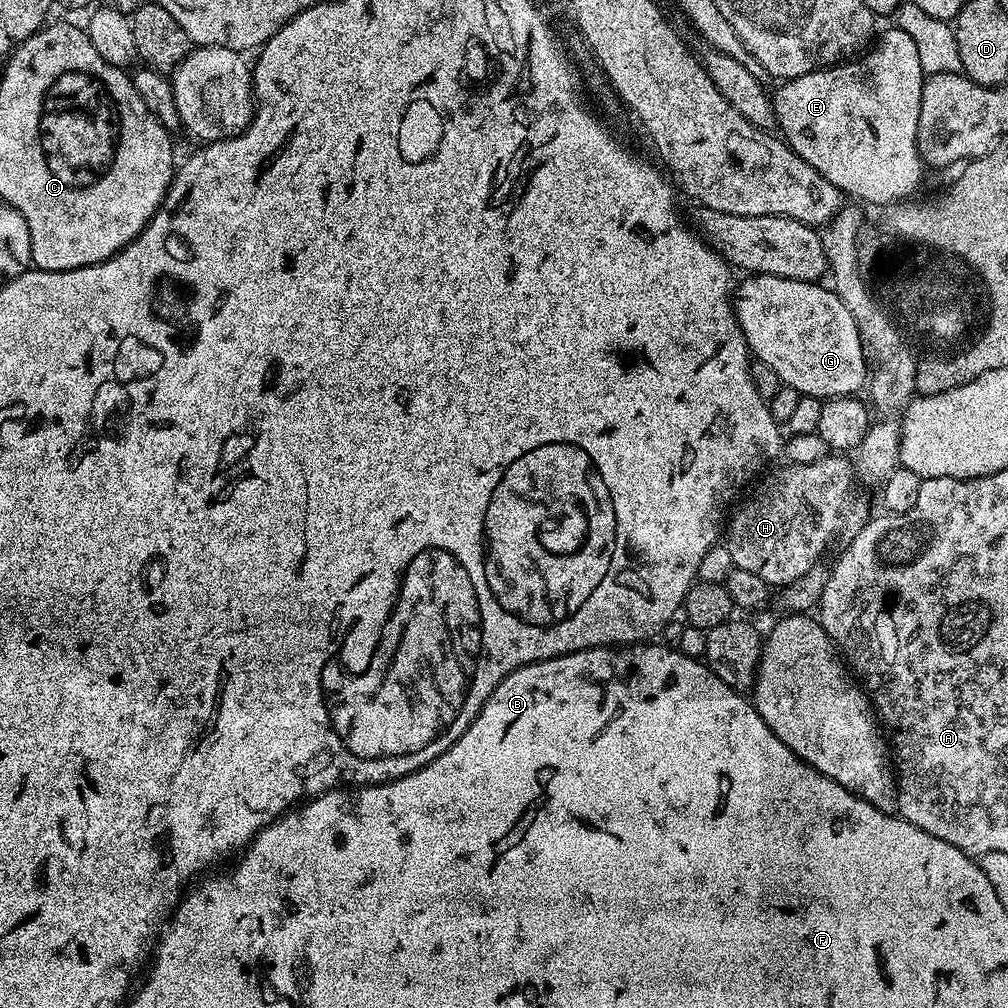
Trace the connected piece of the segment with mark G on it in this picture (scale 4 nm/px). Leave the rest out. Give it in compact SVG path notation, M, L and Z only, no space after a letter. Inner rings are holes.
M755 274L749 275L748 280L739 281L738 287L734 292L734 307L736 309L736 320L740 324L742 334L748 343L749 353L759 363L770 366L770 370L774 370L774 374L778 374L781 385L798 390L801 396L816 396L819 398L831 398L833 396L851 396L859 393L865 387L866 381L869 379L869 361L866 359L865 344L860 338L858 326L855 324L854 318L850 311L846 310L846 306L836 296L831 287L825 286L823 283L817 282L798 282L790 278L778 278L777 276L758 276Z

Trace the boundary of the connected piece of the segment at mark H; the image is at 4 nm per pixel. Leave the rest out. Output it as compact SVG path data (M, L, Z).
M827 454L821 460L809 464L788 462L780 476L773 476L760 488L755 499L741 503L731 513L726 524L726 545L733 565L739 571L762 578L762 582L770 586L792 584L807 576L817 567L816 559L831 546L832 540L839 536L844 536L845 541L853 540L870 519L866 509L848 508L852 504L852 477L852 465L840 454Z

